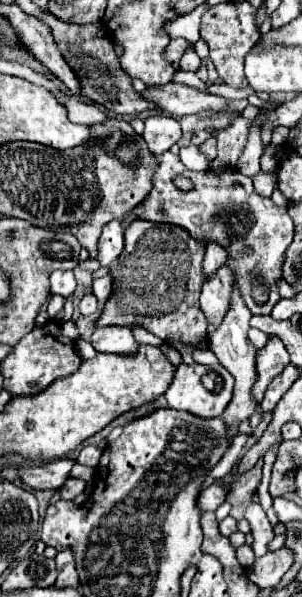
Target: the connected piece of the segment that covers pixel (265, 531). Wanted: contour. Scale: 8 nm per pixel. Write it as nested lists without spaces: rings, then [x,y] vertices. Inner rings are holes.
[[[251,503],[245,511],[245,519],[251,523],[251,533],[255,537],[251,549],[255,553],[255,557],[263,557],[265,553],[269,553],[269,543],[273,541],[275,533],[273,533],[273,527],[265,515],[265,511],[261,509],[261,505],[257,503]]]

